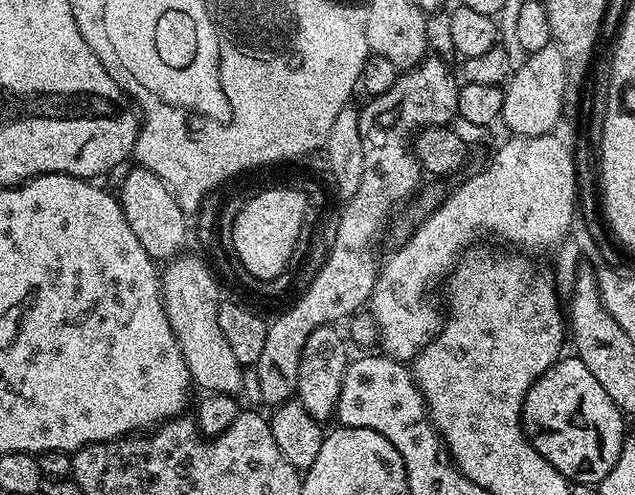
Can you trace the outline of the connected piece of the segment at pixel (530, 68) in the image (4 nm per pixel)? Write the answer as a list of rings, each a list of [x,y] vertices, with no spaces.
[[[551,43],[542,46],[542,50],[527,53],[523,59],[524,65],[513,71],[504,88],[500,120],[512,136],[546,136],[564,113],[564,92],[568,89],[566,58],[562,58],[562,50]]]

